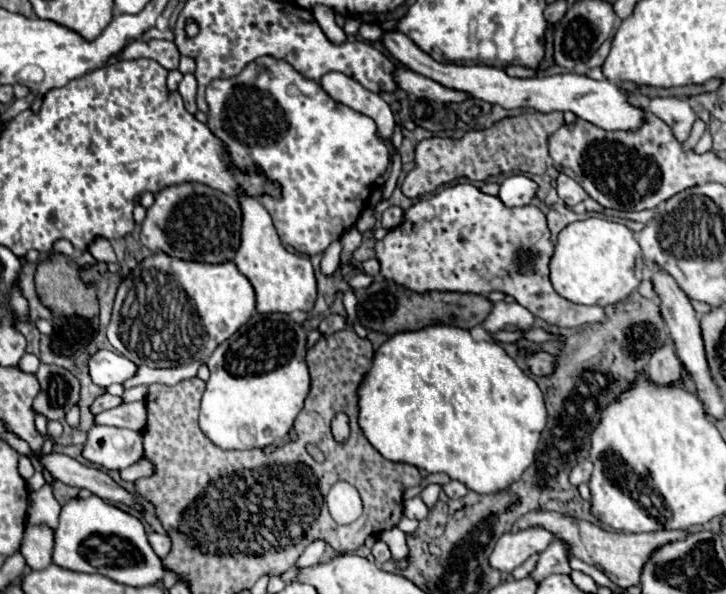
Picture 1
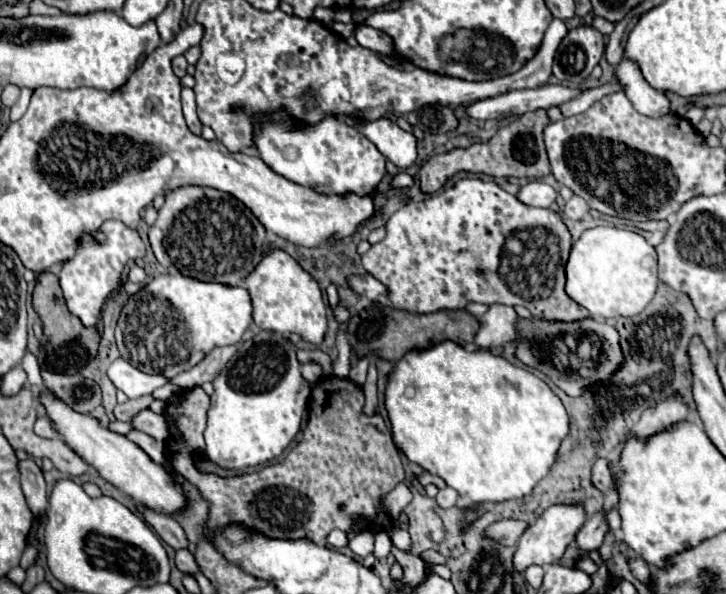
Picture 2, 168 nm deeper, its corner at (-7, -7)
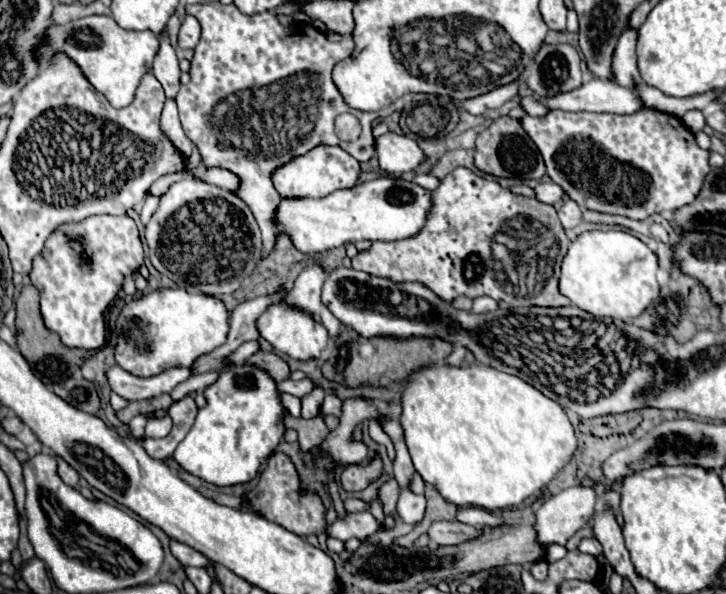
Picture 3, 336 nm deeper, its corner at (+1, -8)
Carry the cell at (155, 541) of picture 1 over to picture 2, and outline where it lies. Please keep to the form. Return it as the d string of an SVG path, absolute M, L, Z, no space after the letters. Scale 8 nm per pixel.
M178 549L176 557L174 557L174 563L182 573L196 573L198 571L198 567L194 563L194 557L188 549Z

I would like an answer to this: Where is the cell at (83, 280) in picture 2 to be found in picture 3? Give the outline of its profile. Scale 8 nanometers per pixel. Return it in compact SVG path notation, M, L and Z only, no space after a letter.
M88 216L80 222L66 224L52 232L38 258L32 260L30 282L40 292L40 314L44 326L56 332L64 346L98 350L106 342L106 312L116 300L126 276L136 278L138 268L144 264L144 250L138 226L130 216Z

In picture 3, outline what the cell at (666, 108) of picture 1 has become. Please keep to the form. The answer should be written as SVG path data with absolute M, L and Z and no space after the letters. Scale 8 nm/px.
M626 28L616 46L616 56L614 56L616 82L626 88L632 88L632 84L636 84L636 80L640 80L638 68L636 68L636 54L634 54L636 40L638 40L638 30Z

